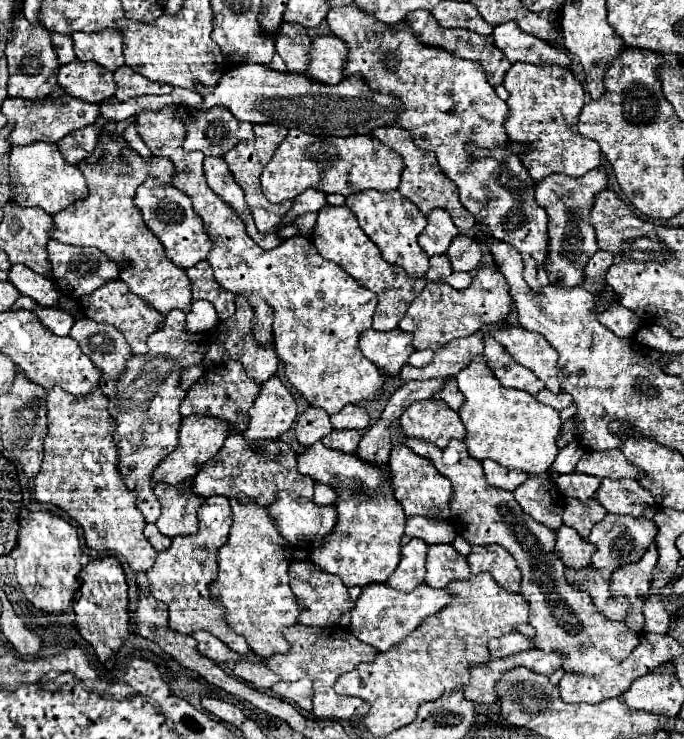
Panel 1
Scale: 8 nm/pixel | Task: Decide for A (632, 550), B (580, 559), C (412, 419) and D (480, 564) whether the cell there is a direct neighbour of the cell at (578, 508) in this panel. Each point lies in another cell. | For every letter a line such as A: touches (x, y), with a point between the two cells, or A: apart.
A: touches (595, 523)
B: touches (575, 529)
C: apart
D: apart

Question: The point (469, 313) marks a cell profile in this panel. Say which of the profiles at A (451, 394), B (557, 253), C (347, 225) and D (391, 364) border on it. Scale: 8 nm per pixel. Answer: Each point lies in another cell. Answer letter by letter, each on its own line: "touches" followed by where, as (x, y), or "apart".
A: apart
B: apart
C: touches (409, 305)
D: touches (411, 336)

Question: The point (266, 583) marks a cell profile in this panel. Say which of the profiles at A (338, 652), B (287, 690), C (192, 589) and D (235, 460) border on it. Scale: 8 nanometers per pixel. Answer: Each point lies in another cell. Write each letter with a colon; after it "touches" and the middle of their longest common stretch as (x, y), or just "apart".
A: touches (285, 639)
B: apart
C: touches (216, 579)
D: touches (247, 500)

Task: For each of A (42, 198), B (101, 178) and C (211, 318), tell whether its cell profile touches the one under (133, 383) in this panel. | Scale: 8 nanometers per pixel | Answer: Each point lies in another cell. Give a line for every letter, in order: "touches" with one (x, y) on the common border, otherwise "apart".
A: apart
B: touches (176, 309)
C: touches (191, 332)

